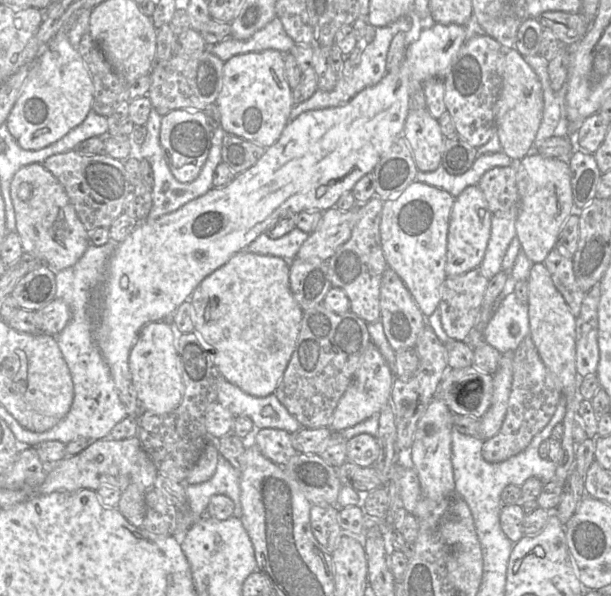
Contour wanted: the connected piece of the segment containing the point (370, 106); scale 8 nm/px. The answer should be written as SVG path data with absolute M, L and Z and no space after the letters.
M474 20L467 25L434 23L424 28L407 45L404 59L396 71L387 72L376 85L361 90L341 106L301 113L286 124L279 139L266 148L256 164L237 174L229 184L213 187L203 196L154 221L140 221L133 232L118 243L108 262L104 280L94 292L92 306L97 313L95 340L110 369L127 416L139 416L142 412L129 369L130 351L141 330L149 323L170 320L175 310L190 299L204 278L226 264L234 254L246 249L280 215L325 211L335 206L342 194L351 191L362 176L373 171L394 139L402 135L410 109L411 81L424 83L430 79L443 80L462 45L477 33L483 32Z

